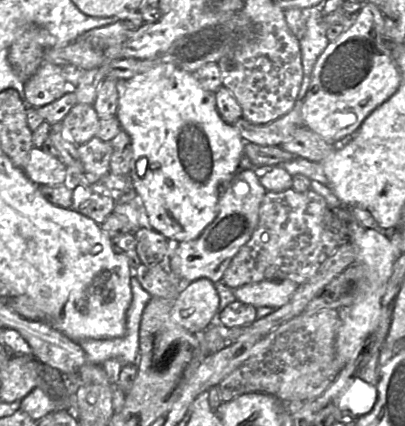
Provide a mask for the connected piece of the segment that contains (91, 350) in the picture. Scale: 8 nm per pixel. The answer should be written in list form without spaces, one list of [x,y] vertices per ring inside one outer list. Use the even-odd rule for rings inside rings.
[[[132,270],[131,290],[132,302],[126,315],[124,336],[79,341],[88,361],[103,366],[112,383],[118,381],[122,366],[137,363],[141,317],[145,306],[152,297],[138,282],[135,270]]]

